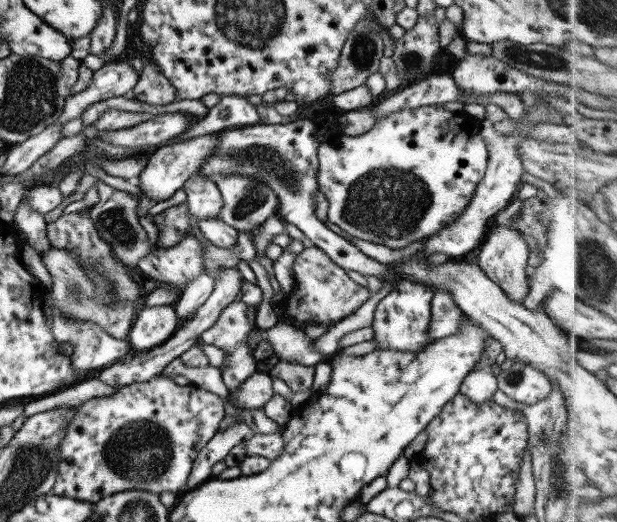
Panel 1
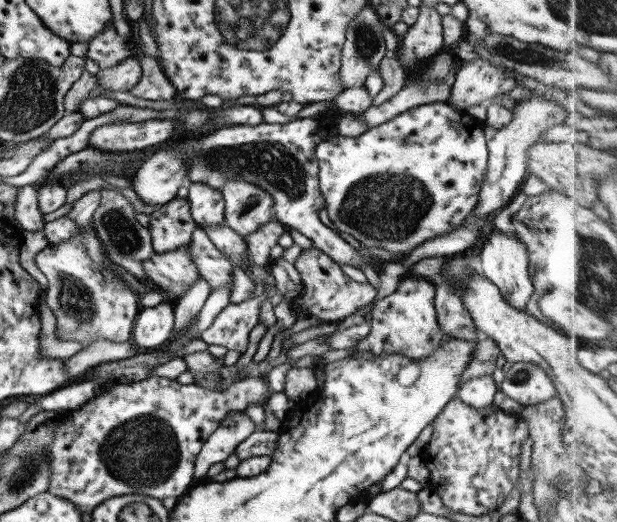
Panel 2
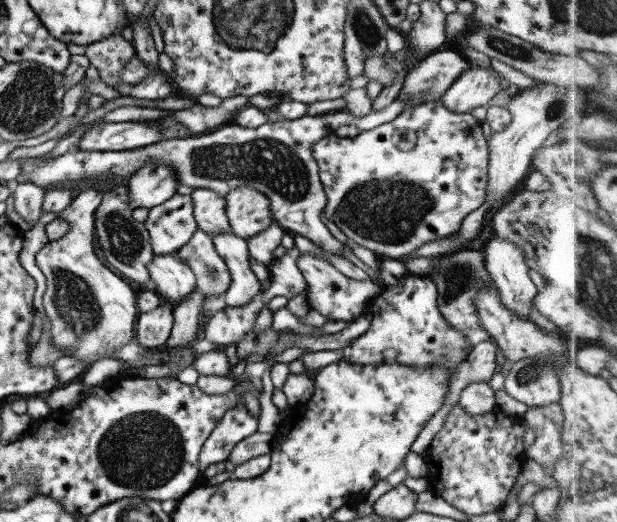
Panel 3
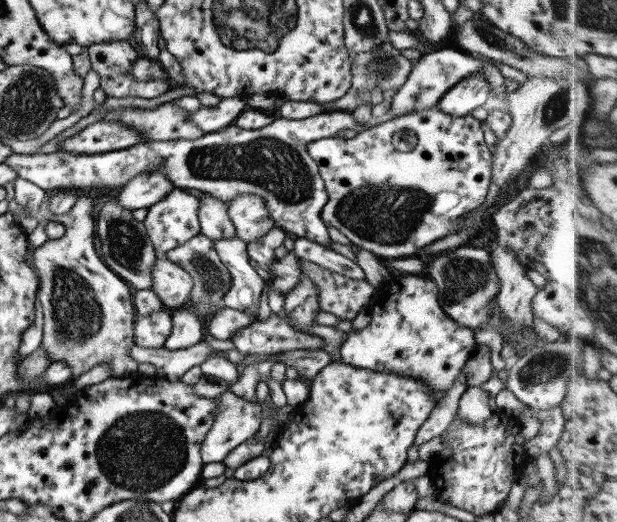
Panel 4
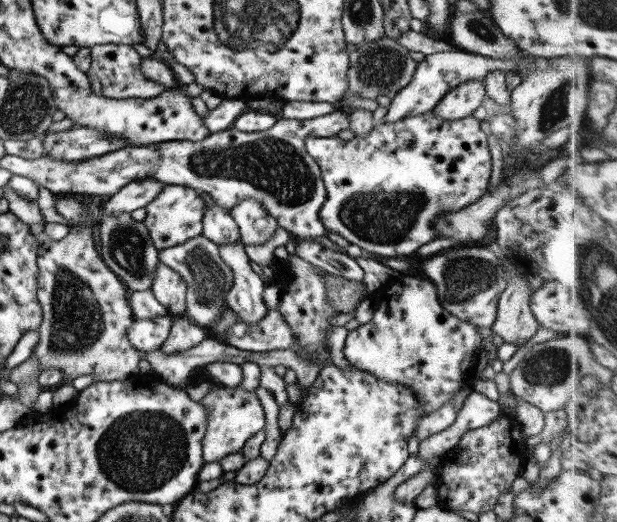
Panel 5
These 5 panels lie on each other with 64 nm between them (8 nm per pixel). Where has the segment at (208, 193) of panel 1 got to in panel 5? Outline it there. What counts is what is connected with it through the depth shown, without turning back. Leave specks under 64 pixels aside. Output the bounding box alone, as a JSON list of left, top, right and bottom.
[201,204,239,245]

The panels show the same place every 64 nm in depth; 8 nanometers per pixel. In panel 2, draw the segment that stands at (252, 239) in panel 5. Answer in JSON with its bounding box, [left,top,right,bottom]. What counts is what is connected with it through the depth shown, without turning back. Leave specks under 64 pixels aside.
[221,179,273,236]

